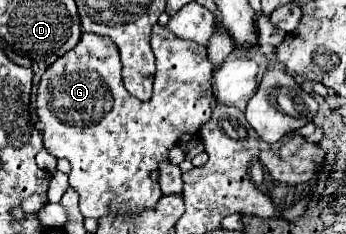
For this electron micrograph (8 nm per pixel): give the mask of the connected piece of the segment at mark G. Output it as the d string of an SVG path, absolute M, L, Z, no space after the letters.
M156 23L152 27L152 51L156 57L156 73L150 101L138 101L126 91L116 43L96 33L82 33L78 45L58 57L42 75L36 109L44 147L50 155L70 161L70 187L80 195L80 213L84 217L102 217L108 211L136 213L144 207L154 207L162 191L158 183L148 177L150 171L154 171L162 159L168 159L168 149L176 145L182 133L198 133L198 127L212 115L214 67L206 59L206 47L180 39L168 31L168 27Z

